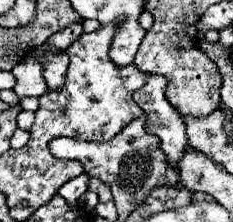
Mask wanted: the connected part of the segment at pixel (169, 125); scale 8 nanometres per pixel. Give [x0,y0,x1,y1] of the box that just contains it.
[133,75,187,169]

